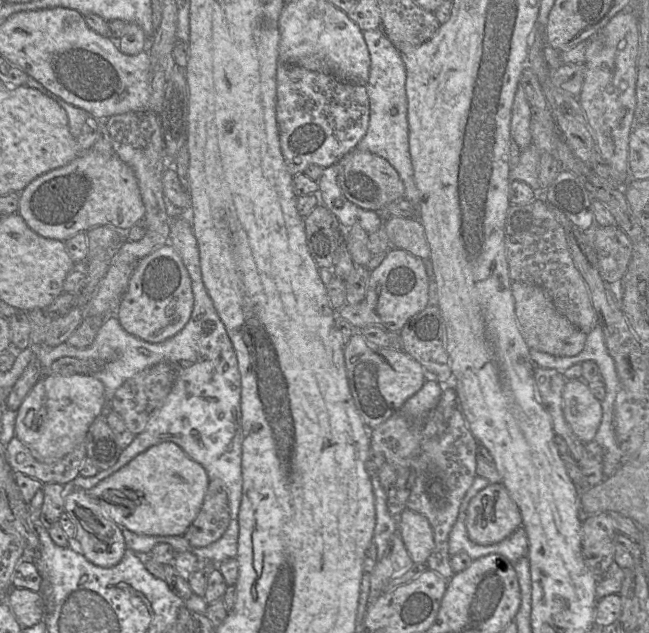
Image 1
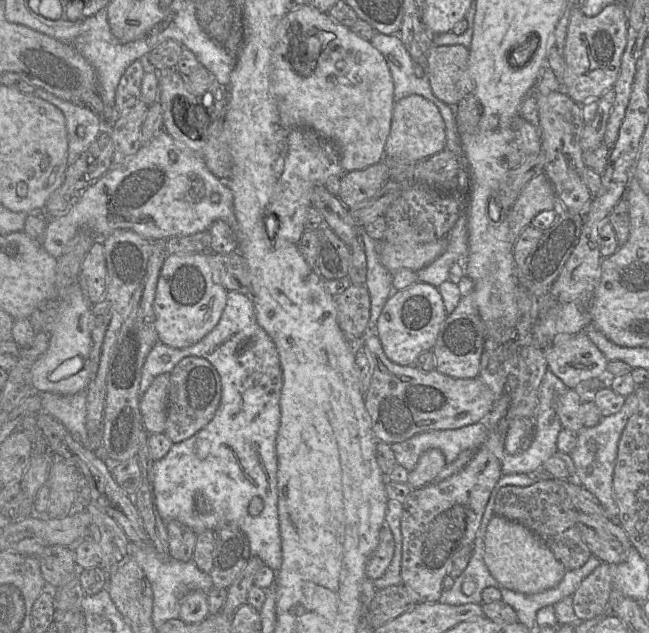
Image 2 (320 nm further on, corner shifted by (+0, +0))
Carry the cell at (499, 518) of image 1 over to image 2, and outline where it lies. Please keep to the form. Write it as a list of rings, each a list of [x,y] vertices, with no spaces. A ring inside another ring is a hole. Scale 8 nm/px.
[[[494,515],[484,537],[484,562],[504,588],[522,594],[536,594],[557,586],[566,569],[552,551],[531,530],[520,523]]]

